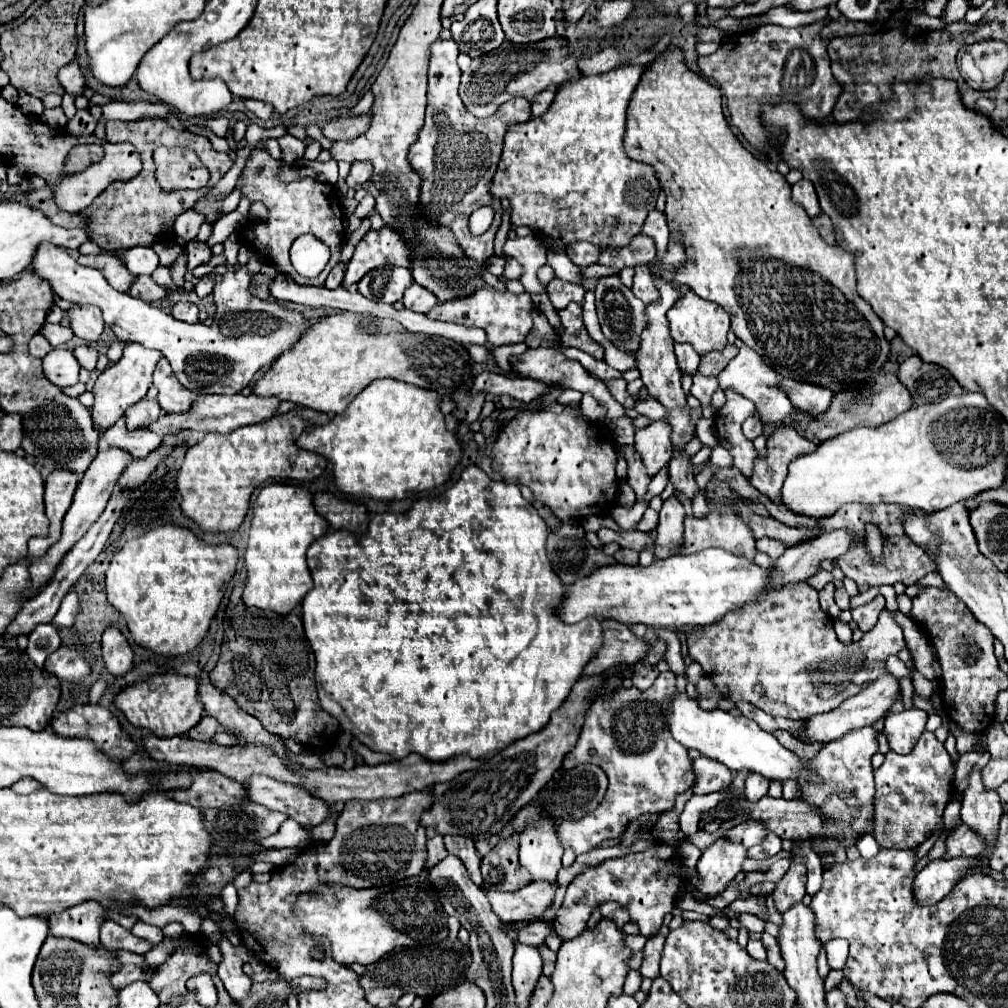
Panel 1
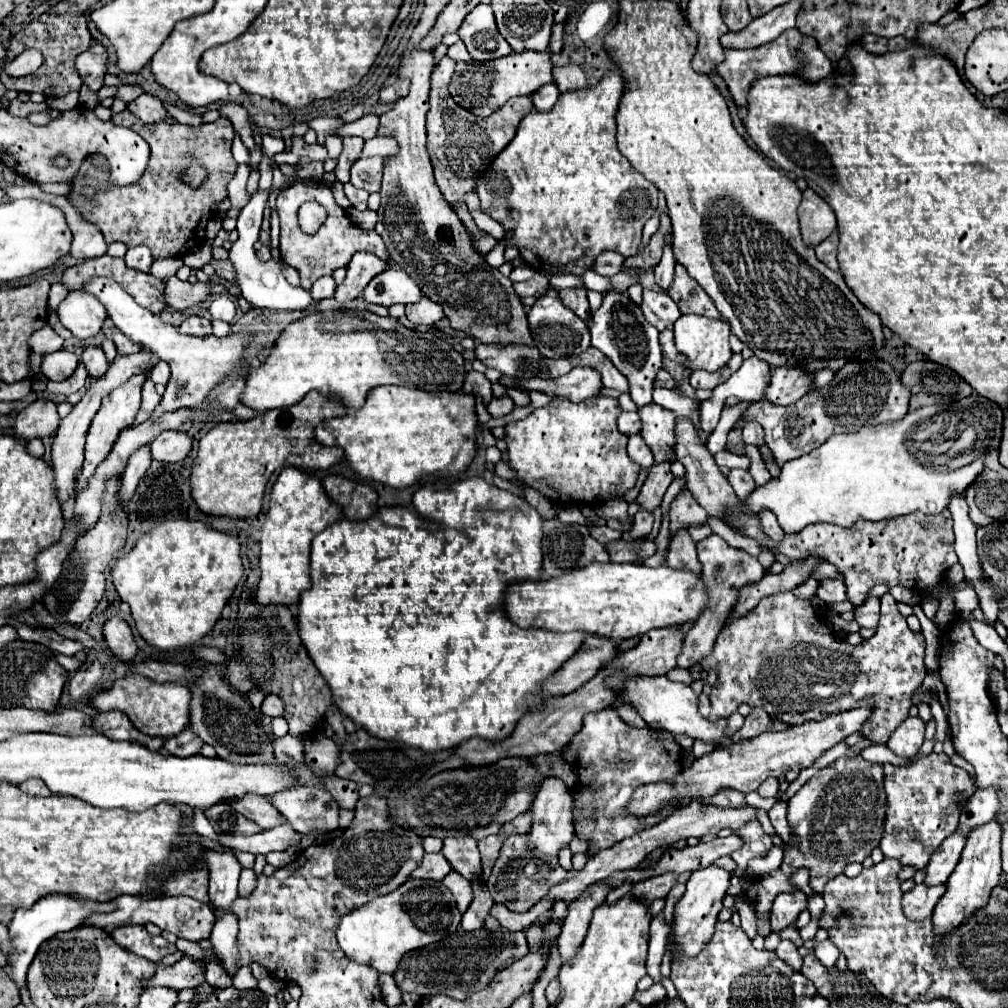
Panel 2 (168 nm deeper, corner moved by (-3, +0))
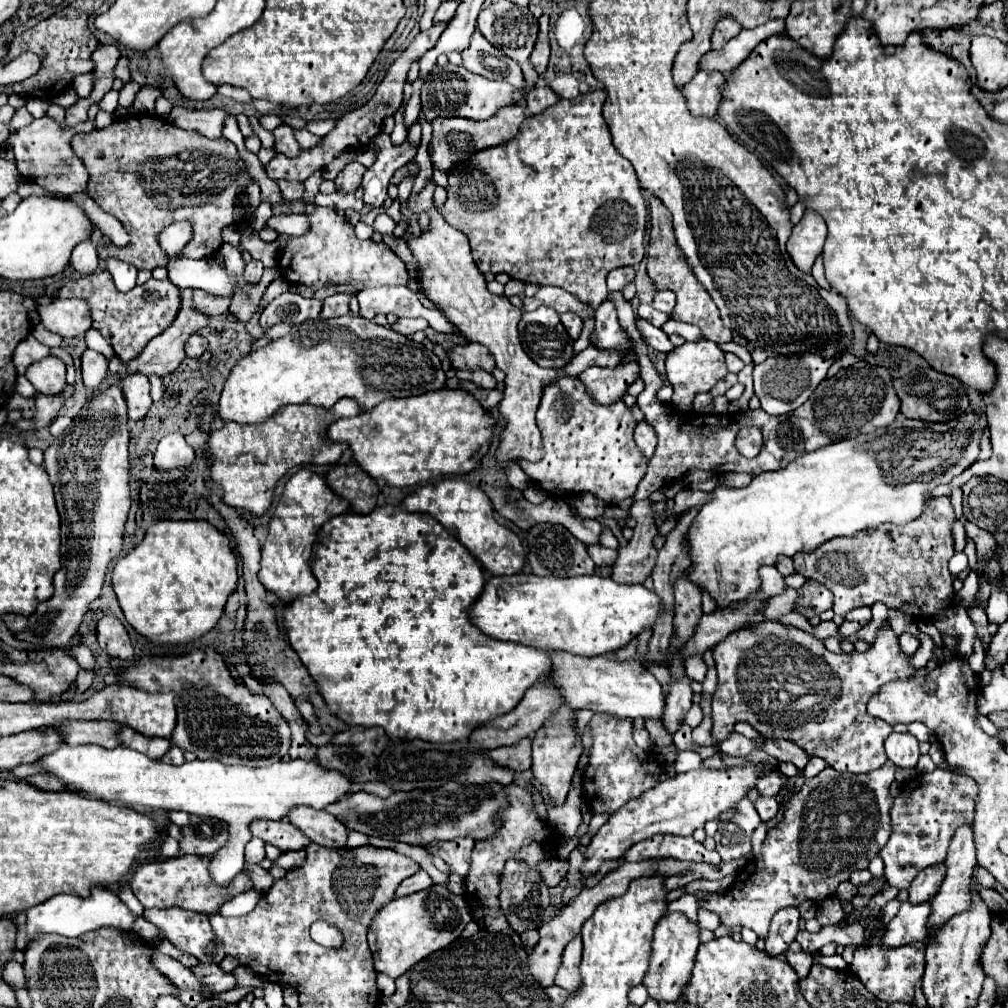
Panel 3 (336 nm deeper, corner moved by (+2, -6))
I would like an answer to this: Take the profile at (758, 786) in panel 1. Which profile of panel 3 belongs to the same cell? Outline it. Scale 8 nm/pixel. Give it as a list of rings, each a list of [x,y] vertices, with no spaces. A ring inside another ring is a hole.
[[[773,769],[771,773],[761,775],[761,777],[757,779],[757,789],[759,789],[759,793],[765,795],[765,797],[775,797],[775,795],[779,795],[785,785],[787,785],[787,779],[781,777],[779,769]]]

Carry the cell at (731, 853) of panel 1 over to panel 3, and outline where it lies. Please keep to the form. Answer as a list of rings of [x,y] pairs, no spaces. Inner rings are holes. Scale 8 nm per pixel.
[[[669,913],[663,917],[655,929],[653,945],[651,945],[651,957],[649,957],[649,969],[643,977],[643,985],[651,999],[657,1003],[675,1003],[681,993],[683,985],[689,983],[691,969],[695,963],[695,955],[699,949],[699,925],[687,921],[681,913]]]

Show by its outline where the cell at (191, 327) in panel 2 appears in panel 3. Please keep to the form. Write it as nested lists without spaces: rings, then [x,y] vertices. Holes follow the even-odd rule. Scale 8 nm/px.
[[[193,335],[193,337],[185,343],[185,353],[187,353],[187,357],[199,359],[207,349],[209,349],[209,343],[207,343],[207,339],[201,337],[201,335]]]

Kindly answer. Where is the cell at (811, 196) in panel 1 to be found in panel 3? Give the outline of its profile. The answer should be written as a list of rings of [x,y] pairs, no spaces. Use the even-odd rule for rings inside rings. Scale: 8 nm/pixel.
[[[805,211],[803,219],[797,223],[797,227],[793,227],[793,233],[787,241],[787,251],[793,259],[793,263],[803,273],[811,273],[815,259],[823,251],[825,235],[827,235],[825,221],[817,213]]]

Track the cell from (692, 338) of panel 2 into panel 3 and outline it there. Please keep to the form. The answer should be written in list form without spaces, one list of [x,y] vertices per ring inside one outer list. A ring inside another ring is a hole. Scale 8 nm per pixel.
[[[697,341],[697,343],[685,343],[681,347],[677,347],[673,353],[667,355],[667,379],[673,385],[673,405],[679,409],[685,409],[693,403],[697,393],[709,391],[719,379],[723,379],[727,375],[727,367],[725,367],[725,353],[717,347],[717,343],[713,341]]]

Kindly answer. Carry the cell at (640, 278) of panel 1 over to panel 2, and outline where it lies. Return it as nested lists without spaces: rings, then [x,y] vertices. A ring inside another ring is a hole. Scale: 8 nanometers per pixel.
[[[644,289],[644,301],[642,301],[642,311],[648,323],[652,323],[658,331],[672,329],[674,321],[682,315],[678,305],[672,301],[672,297],[666,291],[652,291]]]

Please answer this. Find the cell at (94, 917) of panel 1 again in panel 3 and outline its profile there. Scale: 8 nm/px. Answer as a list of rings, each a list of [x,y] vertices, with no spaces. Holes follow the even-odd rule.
[[[145,909],[145,920],[165,931],[167,939],[181,951],[195,955],[201,963],[219,965],[225,959],[223,943],[217,939],[207,915],[185,909]]]

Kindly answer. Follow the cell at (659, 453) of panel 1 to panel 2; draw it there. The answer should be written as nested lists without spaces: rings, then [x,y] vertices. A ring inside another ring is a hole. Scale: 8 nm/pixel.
[[[670,461],[654,463],[650,467],[650,473],[648,473],[648,477],[640,489],[640,495],[636,499],[640,503],[640,507],[648,509],[648,511],[658,509],[672,479],[674,479],[674,475],[670,475]]]

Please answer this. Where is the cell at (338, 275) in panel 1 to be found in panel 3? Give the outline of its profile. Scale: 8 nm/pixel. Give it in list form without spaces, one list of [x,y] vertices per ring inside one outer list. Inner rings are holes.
[[[283,293],[277,299],[273,299],[261,313],[261,327],[269,329],[275,323],[289,323],[289,325],[301,325],[303,321],[317,321],[321,311],[319,299],[305,299],[299,293]]]

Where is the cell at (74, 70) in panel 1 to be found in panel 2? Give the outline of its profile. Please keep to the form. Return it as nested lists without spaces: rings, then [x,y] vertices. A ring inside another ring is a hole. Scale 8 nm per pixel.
[[[94,43],[88,51],[80,53],[76,57],[76,71],[80,73],[82,83],[96,93],[106,75],[106,49],[100,43]]]

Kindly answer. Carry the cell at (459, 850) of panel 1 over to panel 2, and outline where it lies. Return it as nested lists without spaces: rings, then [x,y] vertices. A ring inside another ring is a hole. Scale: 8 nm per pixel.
[[[450,837],[444,841],[442,847],[444,857],[450,861],[452,869],[458,871],[468,881],[478,881],[482,875],[480,867],[480,853],[476,847],[476,841],[470,837]]]

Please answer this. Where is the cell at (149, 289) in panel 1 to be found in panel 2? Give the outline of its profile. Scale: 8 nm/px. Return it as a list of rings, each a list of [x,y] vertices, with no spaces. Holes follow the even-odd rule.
[[[170,277],[164,281],[164,293],[164,301],[170,309],[186,309],[198,305],[208,297],[208,285],[200,281],[188,283],[180,281],[178,277]]]

